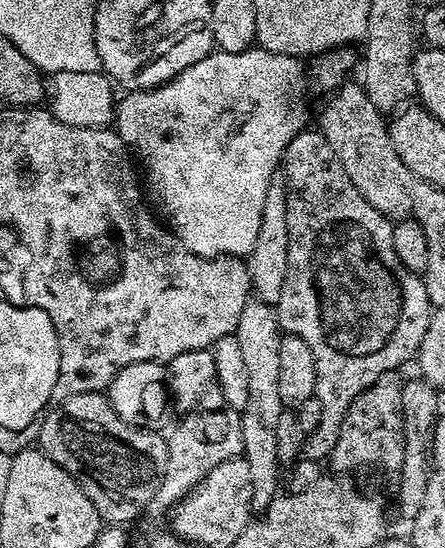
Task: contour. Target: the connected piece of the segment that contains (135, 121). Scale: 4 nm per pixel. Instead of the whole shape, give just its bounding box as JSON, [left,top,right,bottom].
[115,46,309,258]

